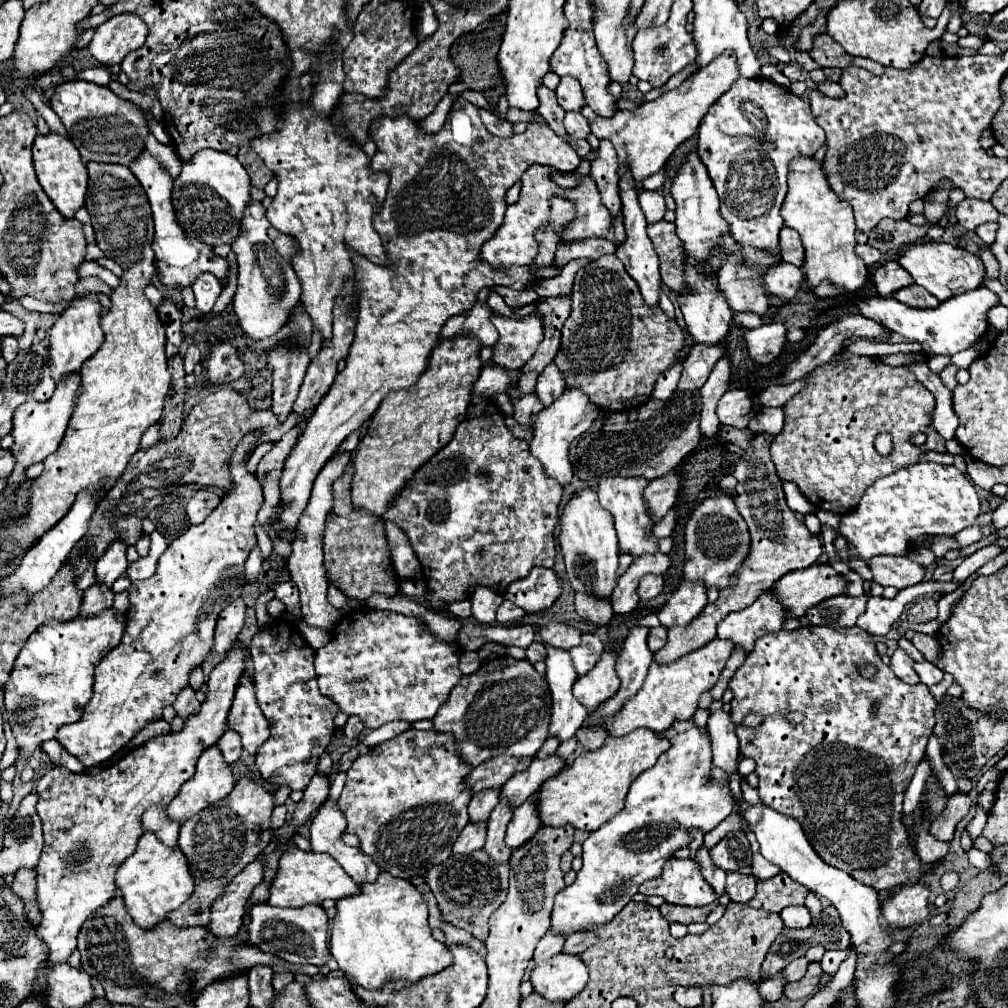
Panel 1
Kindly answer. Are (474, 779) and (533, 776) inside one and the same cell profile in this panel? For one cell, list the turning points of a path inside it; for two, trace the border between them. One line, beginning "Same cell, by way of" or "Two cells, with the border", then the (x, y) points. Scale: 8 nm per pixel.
Two cells, with the border (500, 789), (517, 772), (527, 770), (531, 765), (532, 759)

